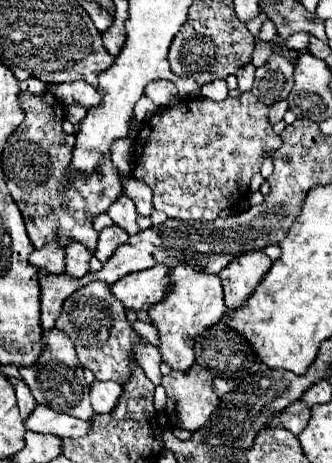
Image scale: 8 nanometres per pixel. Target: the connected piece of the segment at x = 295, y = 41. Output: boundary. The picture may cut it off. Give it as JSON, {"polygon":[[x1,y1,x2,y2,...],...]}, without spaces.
{"polygon":[[293,33,287,41,281,41,279,39,279,43,283,43,287,49,295,49,295,51,299,51,299,53,305,53,307,51,307,47,309,47,309,37,311,37,311,33]]}

